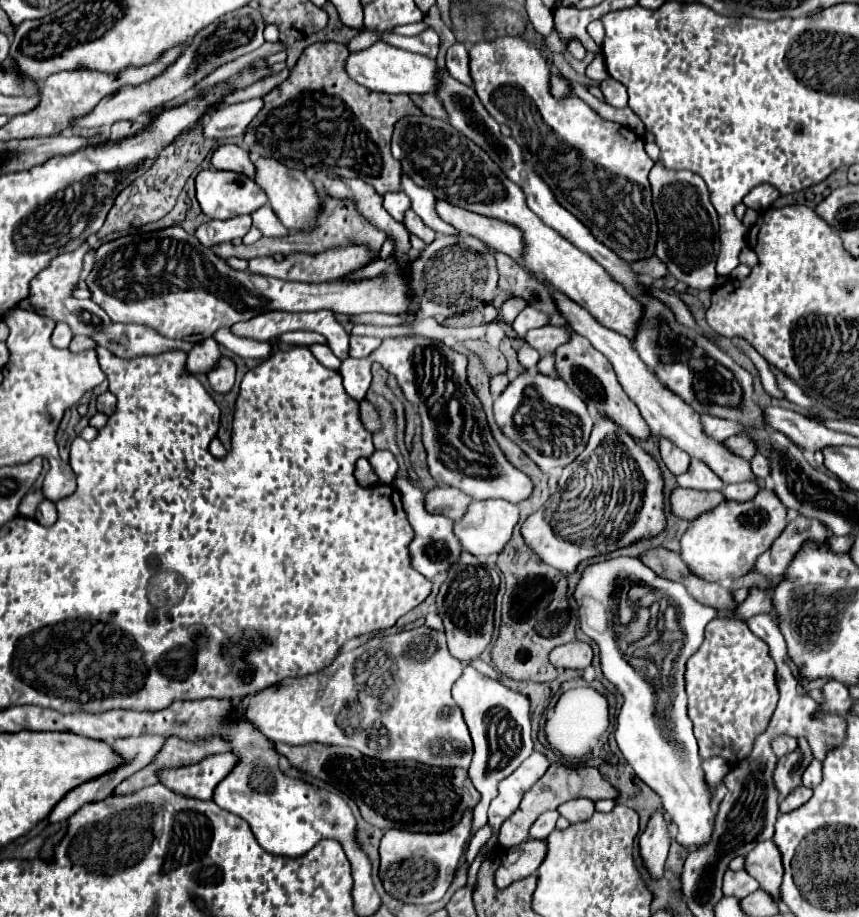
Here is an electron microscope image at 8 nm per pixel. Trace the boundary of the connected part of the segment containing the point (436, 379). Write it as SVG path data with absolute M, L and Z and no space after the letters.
M406 335L384 339L378 347L378 363L382 363L388 373L396 375L406 399L418 407L422 439L428 451L428 467L438 483L458 487L472 499L500 497L510 503L520 503L532 495L532 479L506 459L488 429L480 399L468 385L468 357L464 353L458 353L438 339Z

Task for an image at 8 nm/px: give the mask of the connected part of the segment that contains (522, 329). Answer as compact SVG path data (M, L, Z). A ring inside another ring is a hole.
M526 307L518 317L516 321L512 323L514 331L524 337L524 333L528 333L530 329L536 329L536 327L544 327L548 325L548 317L544 317L544 313L540 313L538 309L532 309L532 307Z

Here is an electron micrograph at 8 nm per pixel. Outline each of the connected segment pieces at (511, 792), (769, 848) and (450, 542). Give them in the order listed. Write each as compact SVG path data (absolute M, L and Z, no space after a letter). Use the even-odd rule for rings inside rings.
M534 751L526 761L520 763L520 767L508 775L500 787L498 787L498 797L492 799L490 803L490 809L488 809L488 823L492 825L494 829L494 835L492 839L482 847L480 855L474 859L474 863L470 865L470 871L468 871L468 887L474 889L476 887L476 877L478 877L478 867L482 863L482 853L484 851L490 851L498 845L498 829L500 825L518 809L520 801L522 801L522 795L546 773L546 769L550 767L550 761L546 759L544 753L538 753Z
M762 841L746 855L744 869L760 883L764 891L778 899L780 883L782 883L782 857L778 847L772 841Z
M396 477L394 479L394 487L400 491L402 495L402 503L404 503L404 509L408 513L408 519L414 527L414 539L410 543L410 553L412 553L412 565L416 571L420 571L424 577L432 579L436 577L438 573L446 573L460 557L462 553L462 545L458 541L458 537L454 535L452 527L454 527L454 521L444 517L444 515L436 515L436 513L428 513L426 507L424 507L424 491L420 491L416 485L412 485L410 479L406 477Z

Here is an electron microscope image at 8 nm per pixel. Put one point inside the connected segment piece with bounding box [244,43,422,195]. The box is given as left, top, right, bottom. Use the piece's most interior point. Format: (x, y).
(318, 120)

